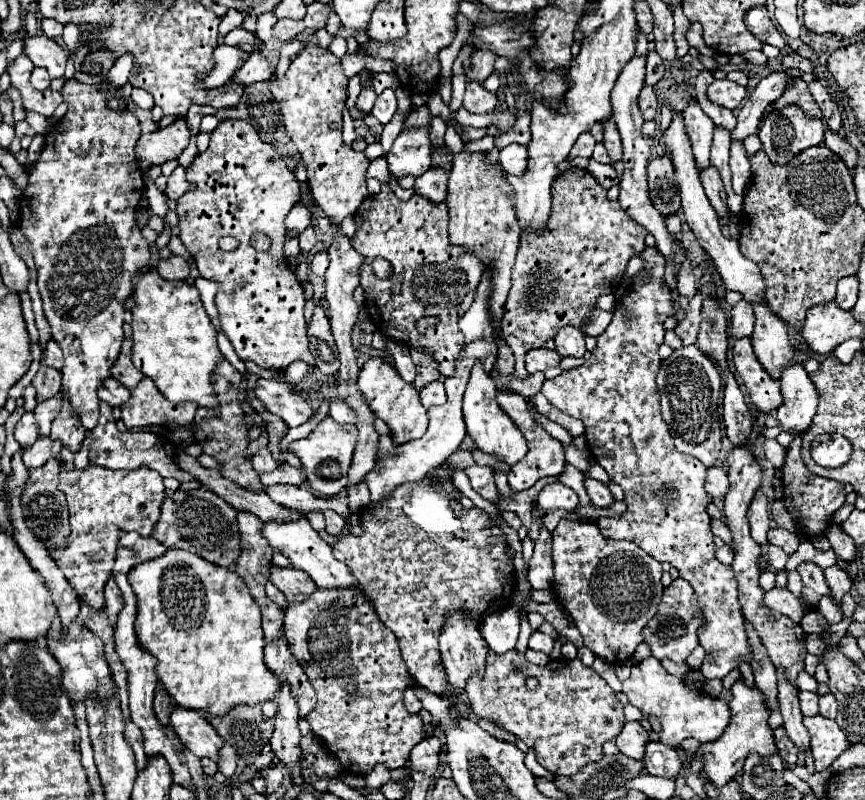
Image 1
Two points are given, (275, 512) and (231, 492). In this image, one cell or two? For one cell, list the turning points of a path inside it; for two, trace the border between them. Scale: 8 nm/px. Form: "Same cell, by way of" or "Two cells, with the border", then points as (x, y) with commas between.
Same cell, by way of (253, 499)

